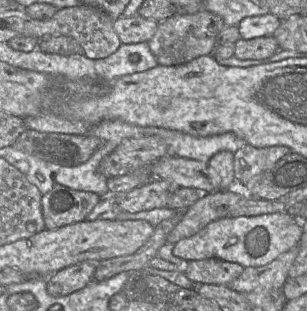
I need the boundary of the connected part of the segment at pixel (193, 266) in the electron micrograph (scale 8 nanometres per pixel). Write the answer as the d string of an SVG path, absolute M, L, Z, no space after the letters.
M217 258L188 261L184 274L194 284L215 284L228 286L240 276L244 268L233 262Z

